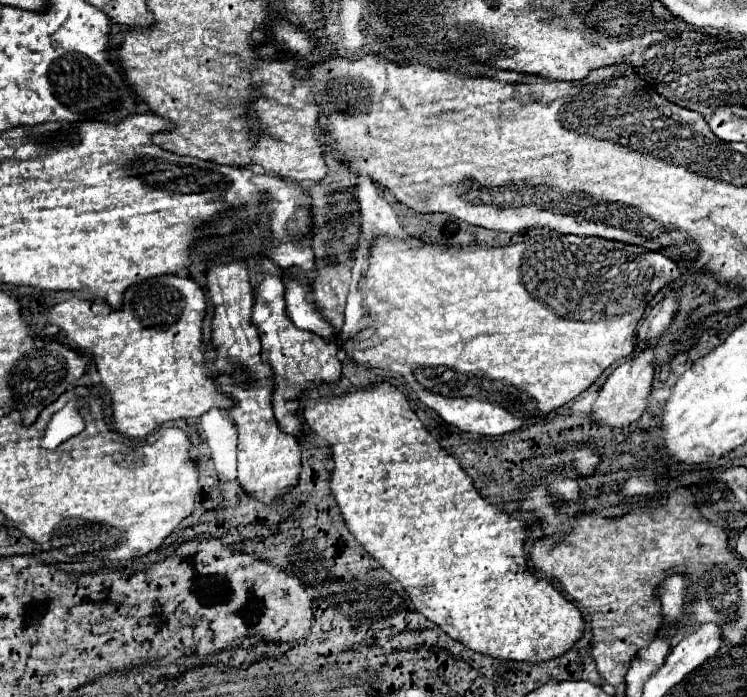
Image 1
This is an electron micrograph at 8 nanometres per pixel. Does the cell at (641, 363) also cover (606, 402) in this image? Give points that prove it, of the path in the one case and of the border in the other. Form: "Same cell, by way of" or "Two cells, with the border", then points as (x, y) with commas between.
Same cell, by way of (630, 381), (611, 403)

